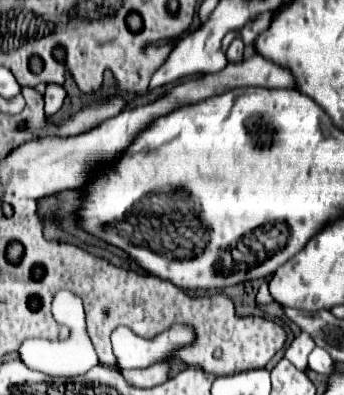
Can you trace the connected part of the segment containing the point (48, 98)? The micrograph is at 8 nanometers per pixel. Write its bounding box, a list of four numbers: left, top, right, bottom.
[45,84,65,116]

